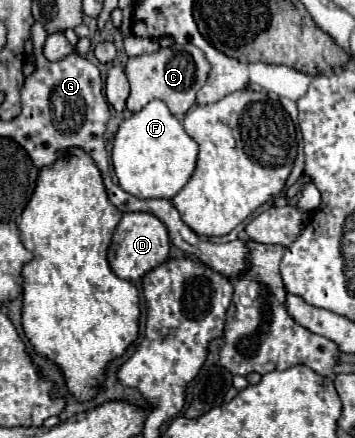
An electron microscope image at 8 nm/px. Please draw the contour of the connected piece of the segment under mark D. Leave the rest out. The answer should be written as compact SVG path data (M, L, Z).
M125 212L109 246L109 264L119 278L137 280L167 260L169 246L167 228L157 216L149 212Z

